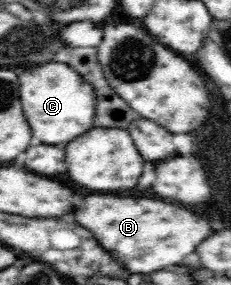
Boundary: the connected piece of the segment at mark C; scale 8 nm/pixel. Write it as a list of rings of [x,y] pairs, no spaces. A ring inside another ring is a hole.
[[[45,64],[33,68],[33,72],[23,72],[19,76],[21,80],[21,102],[23,102],[23,112],[25,118],[31,126],[33,132],[33,144],[59,144],[59,142],[71,142],[73,138],[81,136],[83,132],[93,128],[93,118],[95,118],[95,92],[93,86],[85,84],[83,78],[67,64]]]

